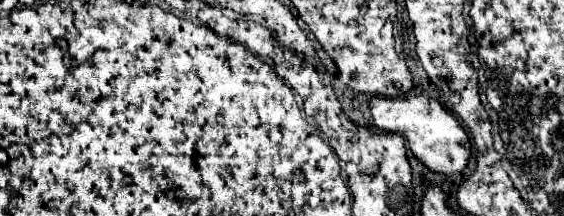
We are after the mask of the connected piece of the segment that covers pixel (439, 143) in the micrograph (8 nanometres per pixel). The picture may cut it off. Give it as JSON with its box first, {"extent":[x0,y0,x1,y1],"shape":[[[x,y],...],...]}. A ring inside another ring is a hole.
{"extent":[370,95,470,175],"shape":[[[424,95],[406,97],[406,99],[374,97],[370,101],[370,111],[376,127],[406,137],[414,157],[422,161],[430,171],[442,175],[456,175],[466,169],[470,159],[470,139],[462,129],[462,125],[456,121],[456,117],[448,113],[436,99]]]}

